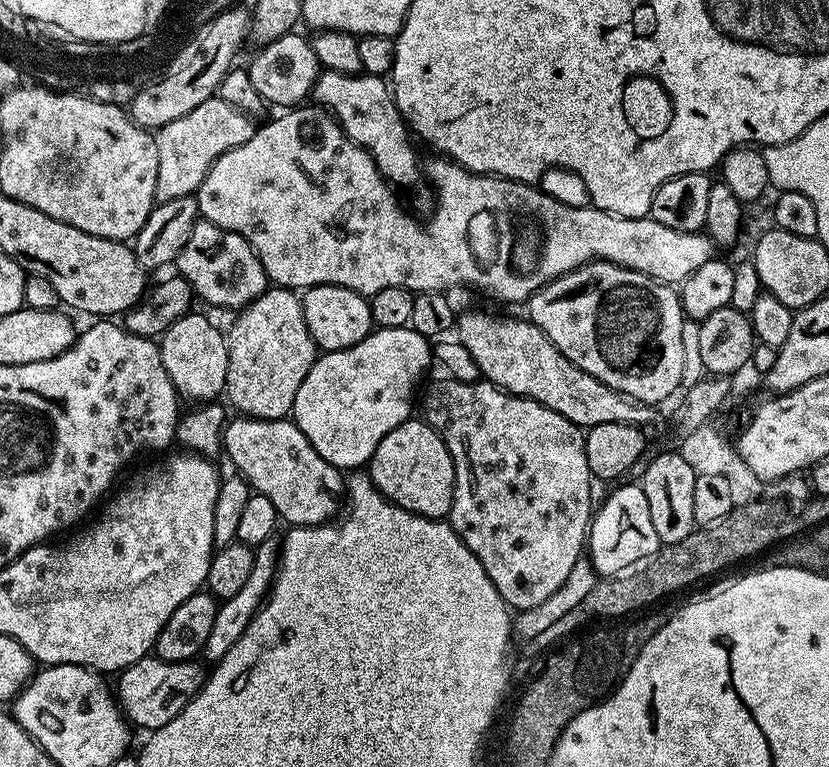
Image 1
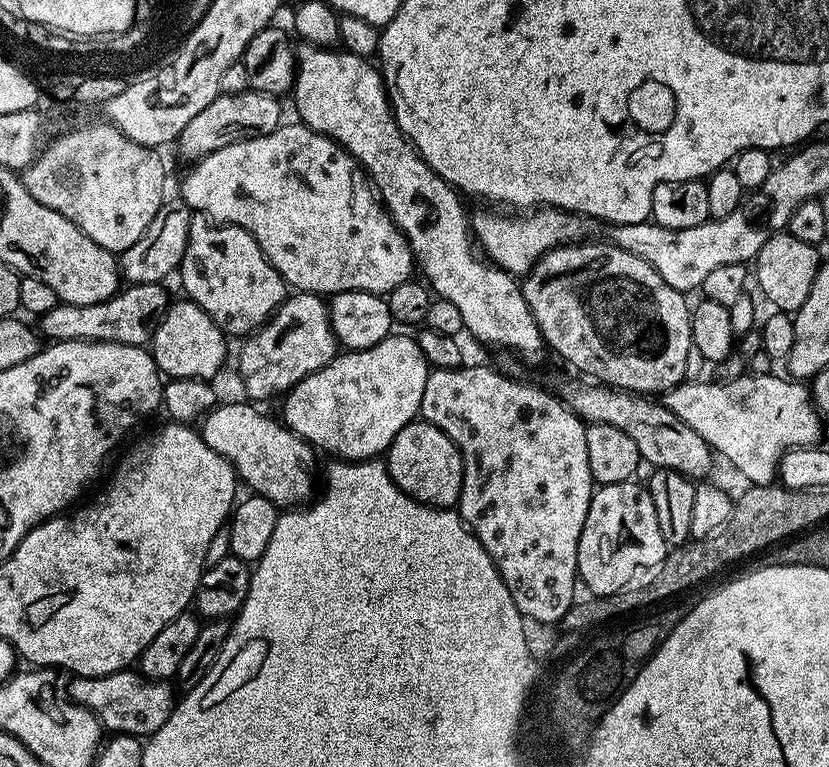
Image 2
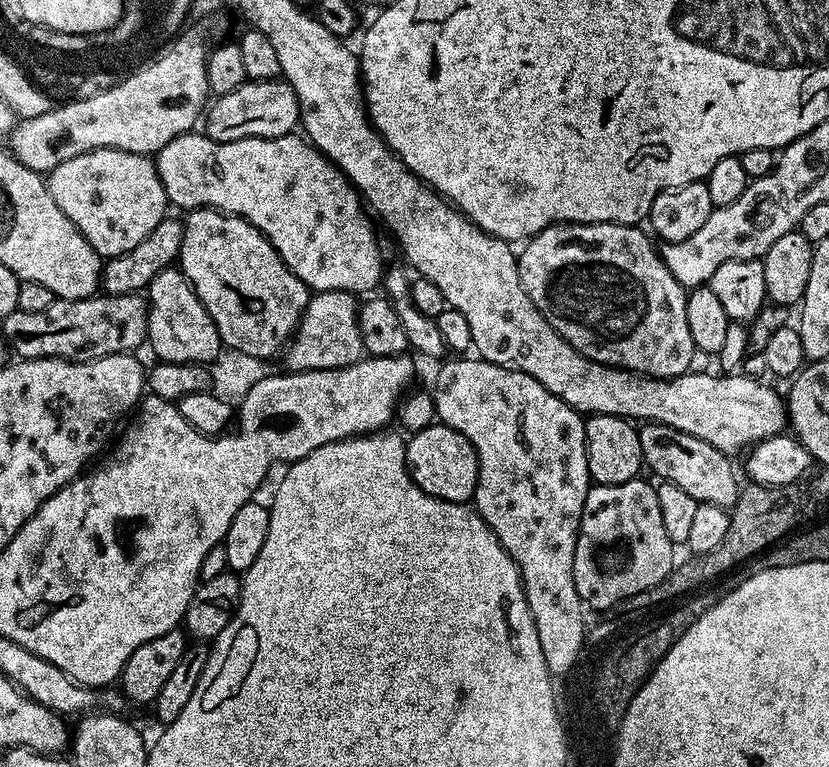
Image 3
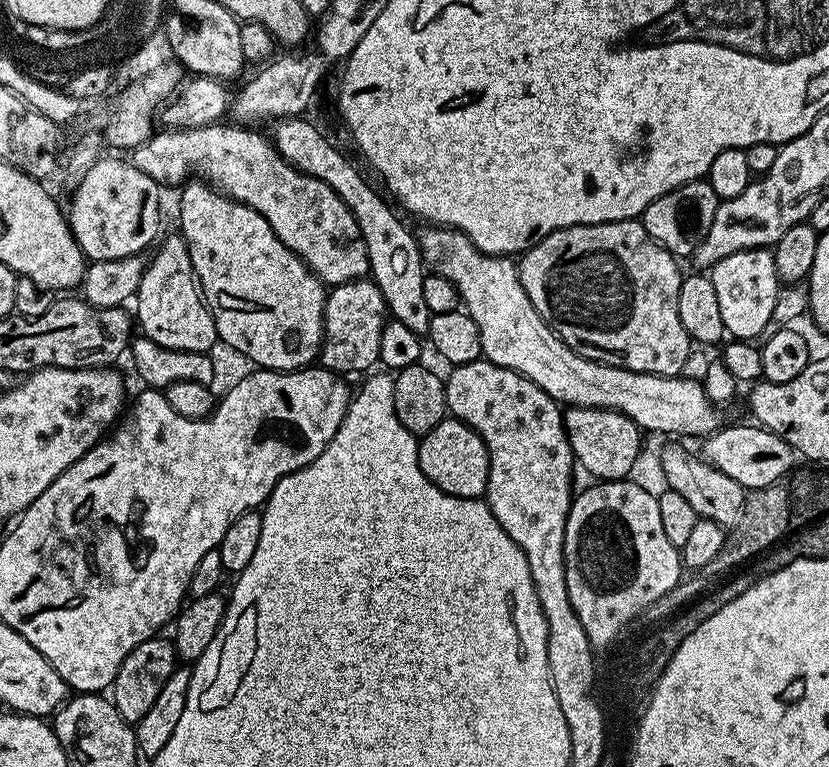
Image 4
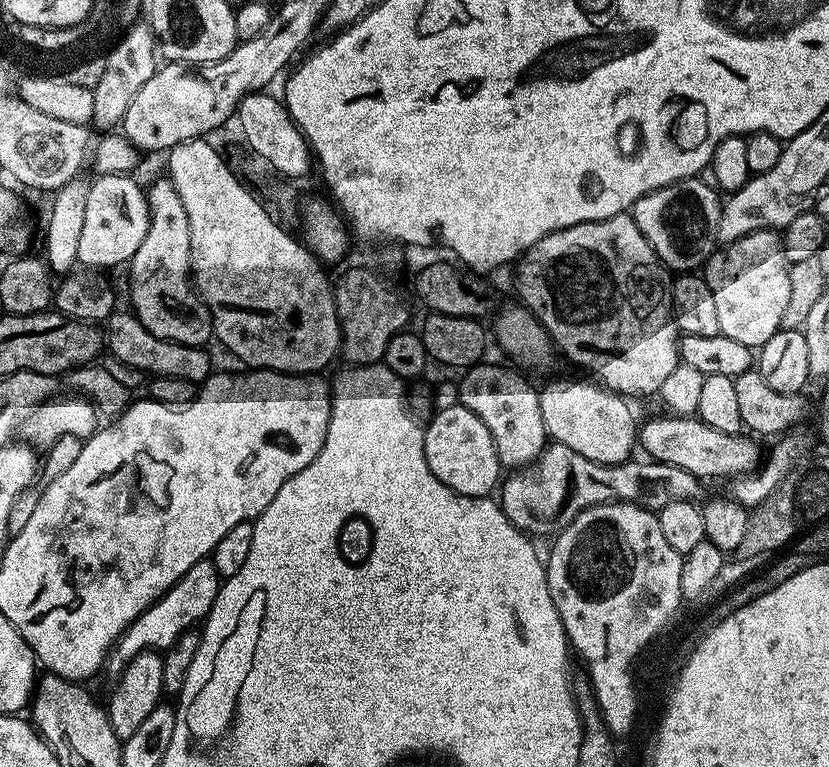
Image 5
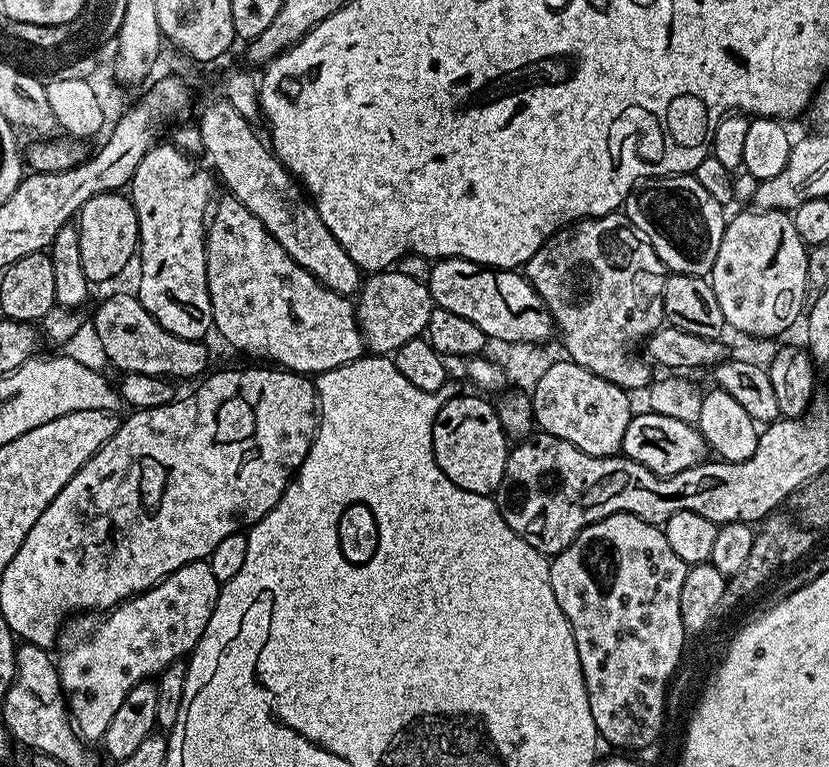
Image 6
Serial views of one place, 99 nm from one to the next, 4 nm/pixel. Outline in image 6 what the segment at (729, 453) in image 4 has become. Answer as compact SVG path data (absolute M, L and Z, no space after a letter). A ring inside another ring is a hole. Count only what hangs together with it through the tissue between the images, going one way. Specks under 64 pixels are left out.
M643 410L643 412L637 411L633 415L630 426L626 426L622 452L627 459L646 466L646 470L659 476L670 477L682 470L690 470L694 466L705 463L707 456L704 455L709 455L710 449L697 425Z

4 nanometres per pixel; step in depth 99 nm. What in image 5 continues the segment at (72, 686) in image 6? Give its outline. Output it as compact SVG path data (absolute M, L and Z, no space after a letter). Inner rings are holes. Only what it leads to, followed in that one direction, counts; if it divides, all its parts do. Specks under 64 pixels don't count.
M205 558L194 562L162 598L158 598L134 623L120 635L116 641L107 661L107 671L119 674L124 667L135 658L139 652L163 653L176 641L183 632L195 629L207 617L208 611L220 593L222 578L218 570L212 565L211 559ZM197 623L197 624L196 624Z

